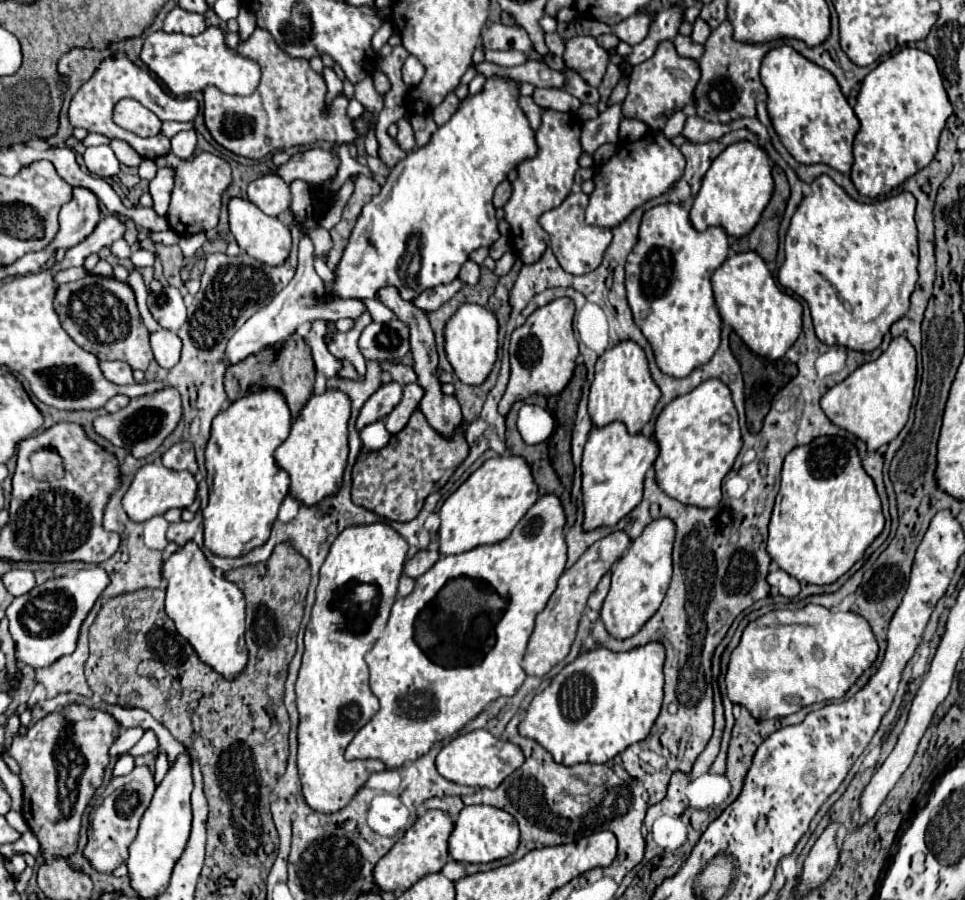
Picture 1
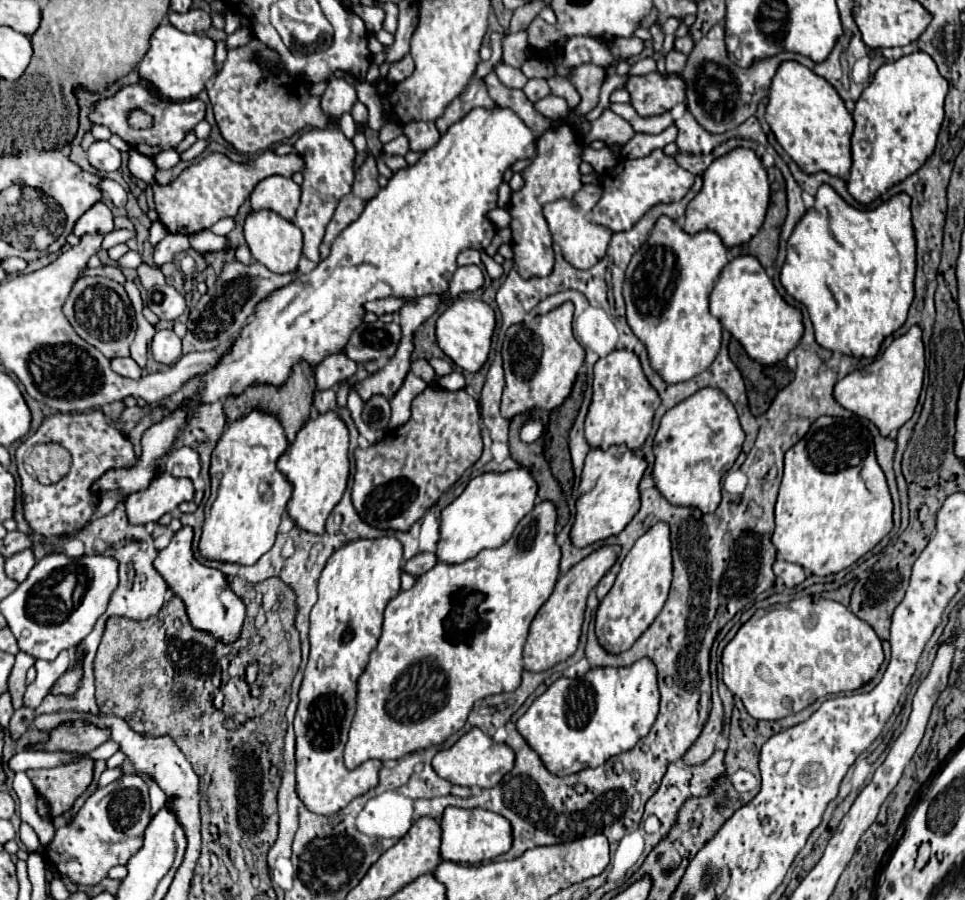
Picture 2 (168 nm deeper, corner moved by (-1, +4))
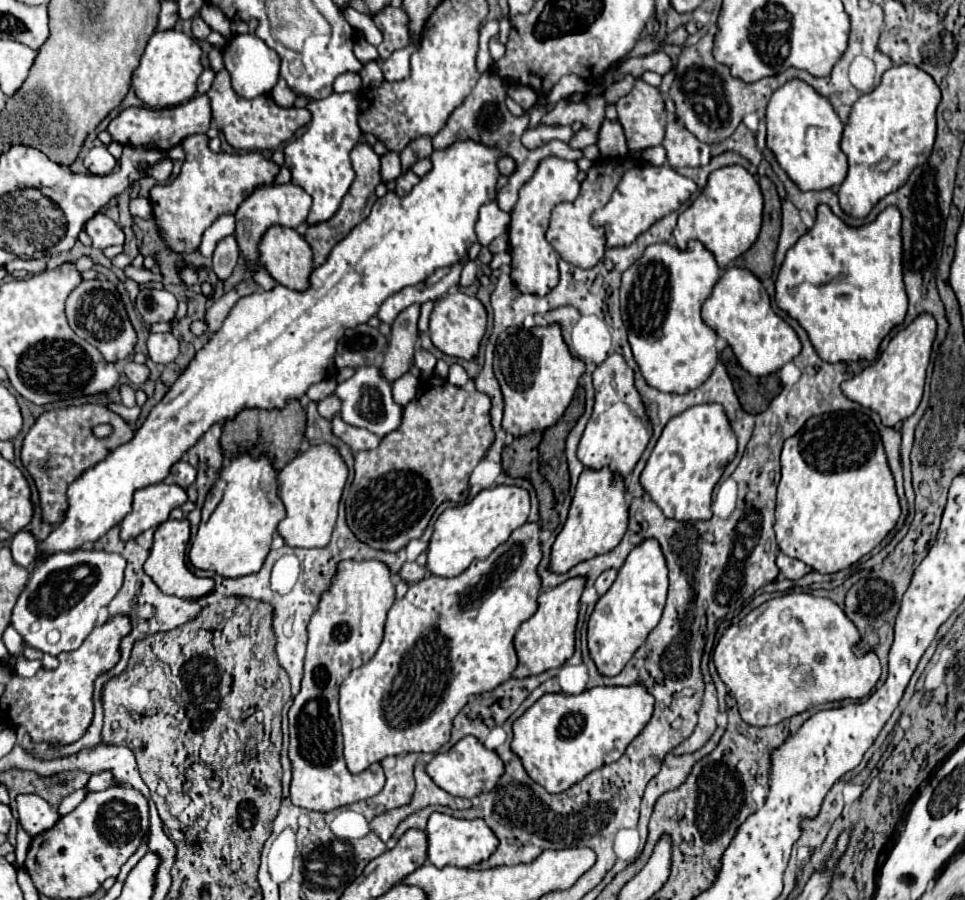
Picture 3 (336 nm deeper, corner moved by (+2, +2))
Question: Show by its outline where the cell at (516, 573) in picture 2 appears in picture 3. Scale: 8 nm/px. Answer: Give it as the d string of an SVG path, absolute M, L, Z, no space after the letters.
M526 523L518 527L510 539L492 553L492 557L472 561L464 573L452 579L428 575L426 579L410 585L402 599L394 601L388 611L380 649L366 665L352 671L340 685L344 755L352 773L362 773L368 765L382 761L388 755L438 751L450 739L452 719L466 705L468 697L492 691L512 677L512 671L518 665L512 645L514 633L538 607L536 597L540 591L540 579L536 567L542 559L538 533L538 523Z

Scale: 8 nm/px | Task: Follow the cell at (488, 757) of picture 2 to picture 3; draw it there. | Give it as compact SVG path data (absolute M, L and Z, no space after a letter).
M466 735L464 739L460 739L452 749L448 749L446 753L438 753L428 765L426 765L426 773L432 777L432 781L444 789L450 795L456 797L466 797L472 799L480 793L488 793L496 787L500 775L502 775L504 767L502 761L498 759L498 755L490 749L486 749L476 737Z

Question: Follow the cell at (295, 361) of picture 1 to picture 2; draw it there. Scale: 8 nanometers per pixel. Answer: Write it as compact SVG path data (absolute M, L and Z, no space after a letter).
M301 361L299 365L293 367L289 379L285 385L281 387L273 387L273 385L251 385L247 387L241 395L231 395L225 399L225 415L227 421L235 421L243 415L247 415L253 409L261 409L261 411L273 411L279 415L279 421L285 429L285 435L289 439L289 443L293 441L293 437L297 435L297 431L301 429L301 425L309 419L309 411L311 411L311 403L313 403L313 393L315 393L315 373L313 367L307 361Z

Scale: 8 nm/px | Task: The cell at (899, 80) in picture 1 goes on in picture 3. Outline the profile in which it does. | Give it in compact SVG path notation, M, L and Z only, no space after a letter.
M900 65L888 69L880 85L852 105L840 141L840 149L848 157L848 175L838 189L840 207L846 215L864 219L882 197L900 189L914 167L930 157L936 137L938 103L940 89L934 79L918 71L918 67Z

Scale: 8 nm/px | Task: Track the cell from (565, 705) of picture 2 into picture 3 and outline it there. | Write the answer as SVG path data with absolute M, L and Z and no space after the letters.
M630 685L630 687L594 687L580 695L562 695L562 693L550 693L538 699L530 709L520 715L512 729L512 751L520 757L526 773L542 785L548 793L562 793L574 783L582 781L588 773L596 771L598 767L612 763L622 757L628 743L644 729L644 725L652 717L654 697L642 687L642 685Z

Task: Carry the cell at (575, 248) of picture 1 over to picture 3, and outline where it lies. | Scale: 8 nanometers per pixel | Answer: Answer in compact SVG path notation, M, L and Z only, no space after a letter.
M624 159L624 167L622 167L620 161L614 161L614 163L610 163L610 161L594 161L590 171L586 173L586 179L582 181L582 189L580 189L578 199L572 201L572 203L560 203L560 205L554 207L546 239L550 241L550 245L556 249L556 253L564 261L568 261L568 263L572 263L576 267L582 267L582 269L590 269L604 257L604 251L606 251L604 229L602 227L594 227L590 223L590 219L592 219L592 213L596 209L604 207L610 201L616 185L622 179L622 173L630 165L632 165L630 159Z

